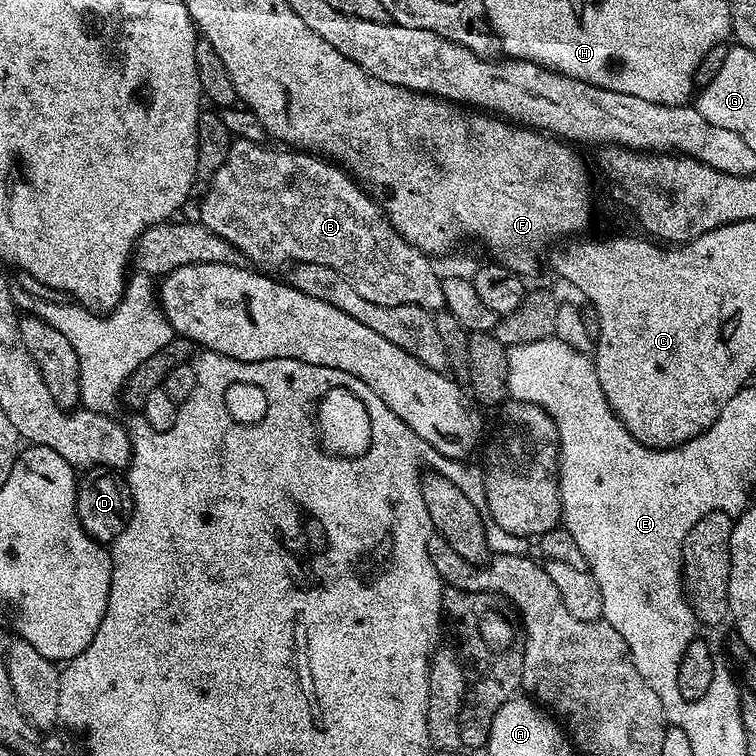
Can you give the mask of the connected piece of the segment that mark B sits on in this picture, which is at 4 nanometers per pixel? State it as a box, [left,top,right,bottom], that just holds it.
[199,139,444,314]

